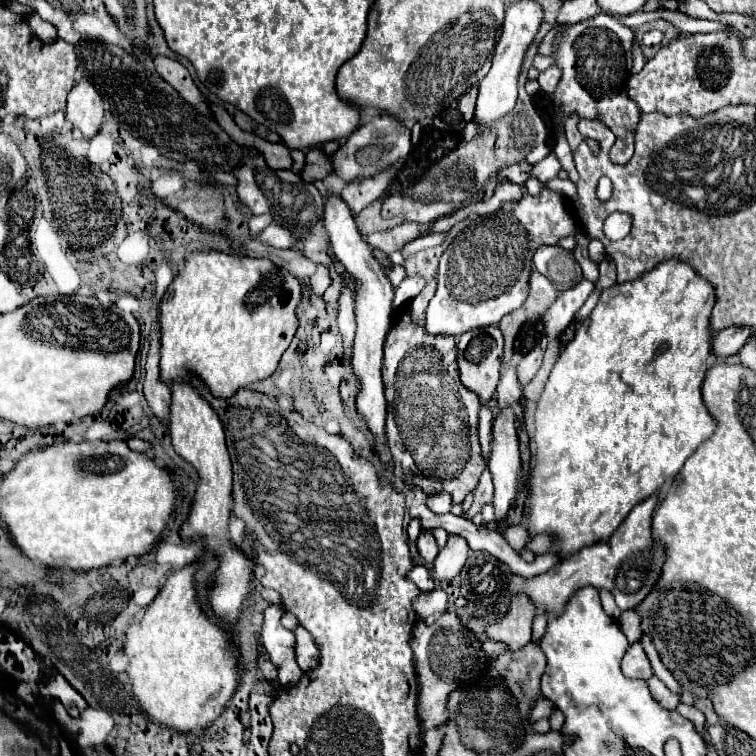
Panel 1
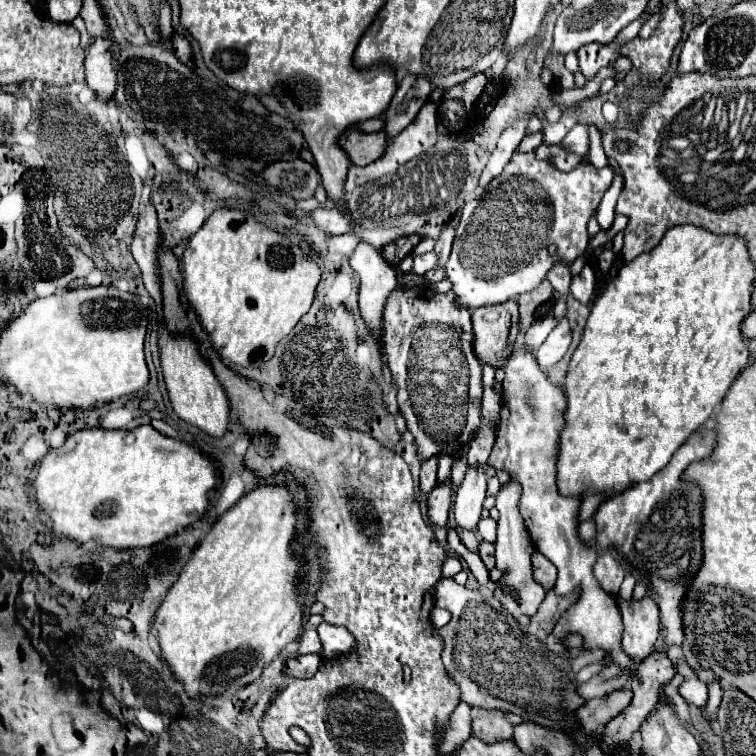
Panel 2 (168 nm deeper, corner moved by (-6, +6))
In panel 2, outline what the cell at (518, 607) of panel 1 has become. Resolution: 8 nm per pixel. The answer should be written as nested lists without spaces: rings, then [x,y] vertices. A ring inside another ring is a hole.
[[[510,480],[508,484],[504,484],[500,488],[500,492],[496,494],[496,508],[500,512],[498,518],[498,540],[496,540],[496,568],[504,570],[498,588],[494,592],[494,598],[502,604],[502,610],[512,616],[512,618],[520,618],[520,616],[528,616],[532,618],[540,606],[540,602],[544,600],[544,590],[542,586],[534,580],[532,576],[532,554],[534,554],[534,544],[530,540],[530,534],[524,526],[524,520],[520,518],[520,482]],[[516,592],[516,598],[510,594]]]

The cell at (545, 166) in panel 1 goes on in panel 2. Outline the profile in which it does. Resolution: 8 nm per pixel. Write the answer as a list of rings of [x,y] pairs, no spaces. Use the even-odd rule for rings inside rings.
[[[576,124],[568,134],[566,138],[560,142],[560,148],[564,148],[566,152],[572,152],[572,154],[586,154],[588,152],[588,128],[582,126],[582,124]]]

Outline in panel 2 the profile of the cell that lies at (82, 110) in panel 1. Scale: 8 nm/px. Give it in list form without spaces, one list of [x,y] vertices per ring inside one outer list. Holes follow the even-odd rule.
[[[98,38],[86,52],[86,84],[100,100],[110,100],[116,90],[116,70],[112,64],[110,46],[112,44],[108,40]]]

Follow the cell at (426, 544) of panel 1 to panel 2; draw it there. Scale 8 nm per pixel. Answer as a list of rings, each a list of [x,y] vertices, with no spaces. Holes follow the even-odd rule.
[[[450,484],[436,486],[428,496],[428,520],[432,526],[446,526],[448,510],[452,504]]]

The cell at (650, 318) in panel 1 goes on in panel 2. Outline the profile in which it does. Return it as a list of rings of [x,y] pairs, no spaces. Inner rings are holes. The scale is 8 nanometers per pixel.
[[[684,224],[674,226],[666,232],[662,242],[646,254],[640,254],[636,260],[624,264],[616,278],[610,280],[610,284],[604,288],[604,292],[594,300],[582,340],[568,364],[568,372],[564,382],[560,384],[566,396],[566,410],[564,410],[564,428],[560,432],[560,452],[558,452],[558,492],[562,496],[584,496],[584,494],[600,494],[604,498],[612,498],[616,494],[622,494],[634,484],[650,480],[658,470],[662,470],[674,452],[688,440],[696,428],[700,428],[714,410],[722,404],[726,398],[728,388],[732,386],[734,378],[740,374],[740,370],[748,364],[748,346],[744,336],[740,334],[740,322],[746,314],[750,314],[750,294],[752,294],[752,282],[754,282],[754,266],[750,266],[746,256],[746,246],[740,238],[732,236],[718,236],[704,228]]]

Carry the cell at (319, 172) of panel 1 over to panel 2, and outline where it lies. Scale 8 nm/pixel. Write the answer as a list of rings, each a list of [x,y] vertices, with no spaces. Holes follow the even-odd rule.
[[[346,130],[340,136],[340,146],[342,150],[346,150],[350,164],[354,166],[368,166],[370,162],[374,162],[386,148],[386,134],[378,132],[378,134],[362,134],[358,130]]]

